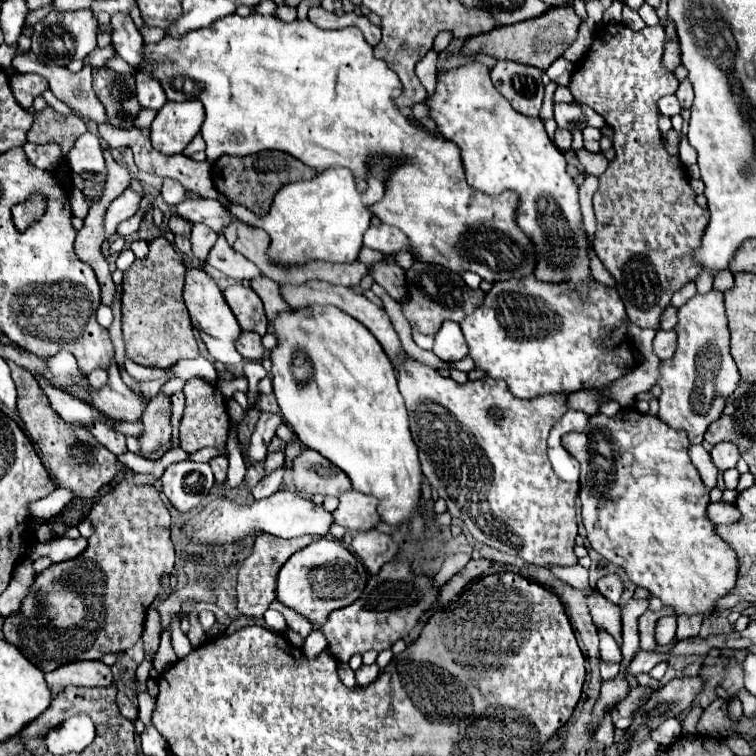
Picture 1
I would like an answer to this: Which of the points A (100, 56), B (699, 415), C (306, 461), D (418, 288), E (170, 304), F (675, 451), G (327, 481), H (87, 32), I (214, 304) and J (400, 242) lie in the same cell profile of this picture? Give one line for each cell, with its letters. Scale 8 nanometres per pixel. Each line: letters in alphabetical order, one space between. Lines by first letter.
A
B
C G
D
E
F
H
I
J

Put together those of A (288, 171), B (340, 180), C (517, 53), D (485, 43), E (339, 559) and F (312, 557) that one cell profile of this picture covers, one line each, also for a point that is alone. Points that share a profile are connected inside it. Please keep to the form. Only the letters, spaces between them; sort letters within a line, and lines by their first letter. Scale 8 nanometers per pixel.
A
B
C D
E F

